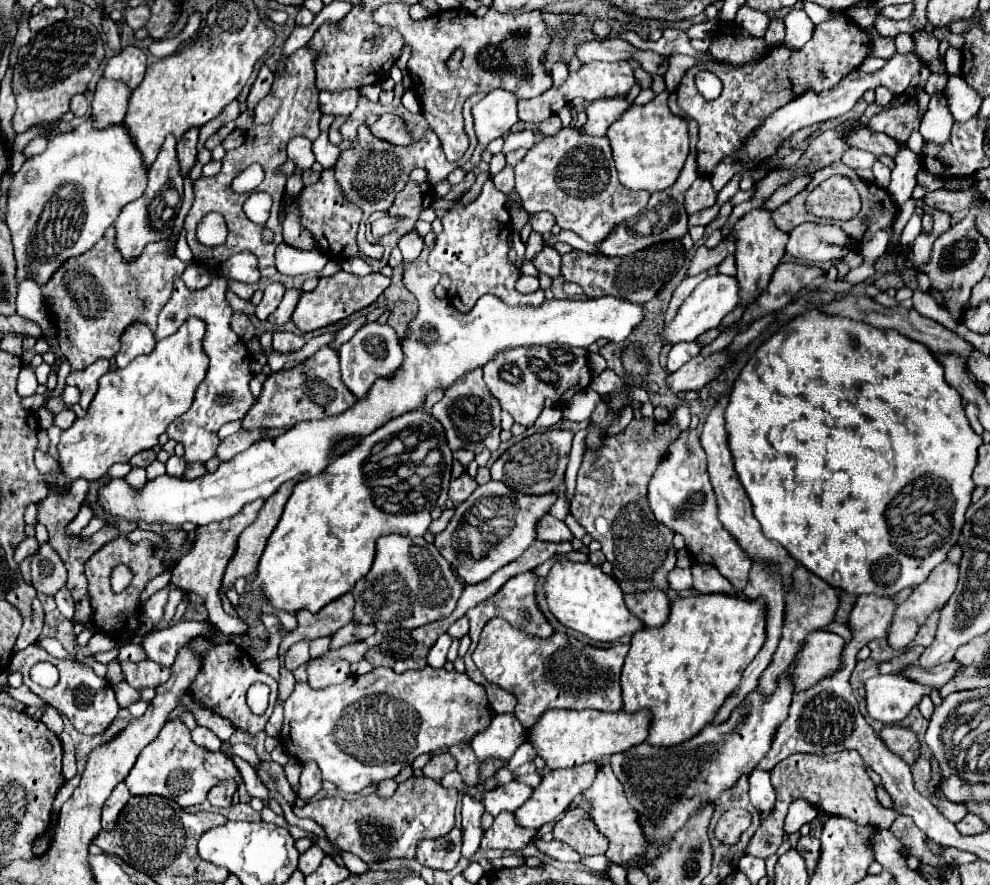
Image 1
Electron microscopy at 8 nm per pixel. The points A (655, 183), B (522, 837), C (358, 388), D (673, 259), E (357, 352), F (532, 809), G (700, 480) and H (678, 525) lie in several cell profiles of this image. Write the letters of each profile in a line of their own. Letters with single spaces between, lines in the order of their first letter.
A
B
C E
D
F
G H

